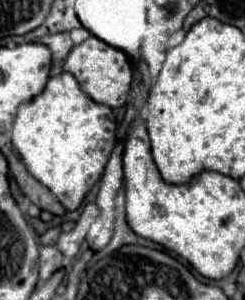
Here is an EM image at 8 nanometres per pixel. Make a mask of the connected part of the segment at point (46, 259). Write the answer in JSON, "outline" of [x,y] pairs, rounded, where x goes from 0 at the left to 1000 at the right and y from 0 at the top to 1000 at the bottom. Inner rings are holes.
{"outline":[[[167,823],[167,843],[159,843],[159,930],[167,943],[200,937],[200,923],[257,890],[257,850],[233,823]]]}

